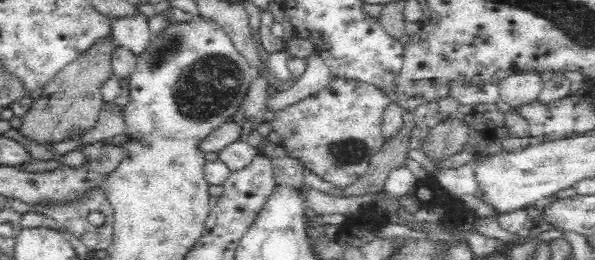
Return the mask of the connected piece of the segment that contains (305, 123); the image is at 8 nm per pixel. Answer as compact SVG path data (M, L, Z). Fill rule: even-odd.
M333 77L330 83L313 95L302 99L299 103L286 107L274 115L271 122L272 130L276 132L287 155L298 159L304 168L309 169L318 177L332 183L340 189L350 185L364 174L369 167L372 157L380 153L385 145L381 131L381 124L386 110L391 105L393 97L381 91L375 86L360 82L358 80Z

